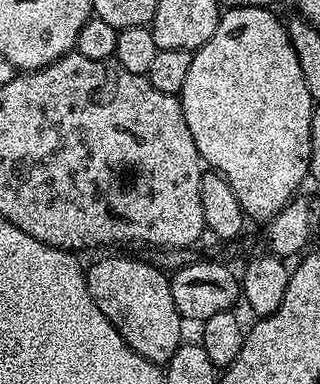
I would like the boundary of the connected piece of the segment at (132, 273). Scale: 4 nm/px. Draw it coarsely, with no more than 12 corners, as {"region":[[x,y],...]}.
{"region":[[108,256],[86,268],[90,298],[124,341],[164,366],[182,317],[169,277]]}

